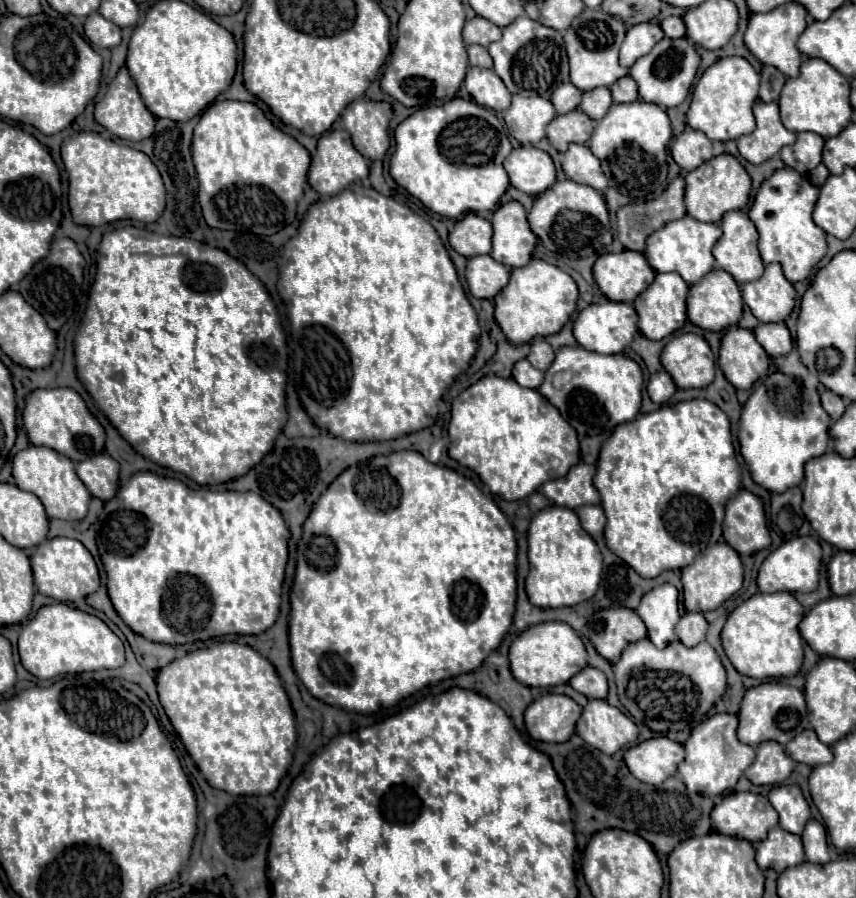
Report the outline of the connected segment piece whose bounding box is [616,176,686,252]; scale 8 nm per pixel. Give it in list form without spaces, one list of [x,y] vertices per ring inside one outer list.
[[[682,176],[674,178],[668,188],[654,200],[650,202],[642,202],[642,204],[628,204],[628,206],[622,206],[618,208],[616,212],[616,224],[620,222],[620,242],[624,248],[628,250],[636,250],[636,252],[644,252],[646,248],[646,238],[650,234],[654,234],[656,230],[660,230],[666,222],[672,222],[672,220],[678,220],[678,218],[684,218],[686,216],[686,206],[684,206],[684,180]]]

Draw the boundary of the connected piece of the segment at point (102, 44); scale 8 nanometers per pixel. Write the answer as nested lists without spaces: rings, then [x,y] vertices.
[[[98,12],[86,18],[84,34],[90,40],[90,44],[98,48],[114,48],[120,44],[120,28],[114,26],[110,20],[102,18]]]

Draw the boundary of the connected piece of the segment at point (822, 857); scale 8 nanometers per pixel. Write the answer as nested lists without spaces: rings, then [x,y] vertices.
[[[810,820],[802,832],[802,842],[804,842],[804,854],[808,862],[814,864],[826,864],[830,862],[828,856],[828,840],[826,840],[826,830],[820,822]]]

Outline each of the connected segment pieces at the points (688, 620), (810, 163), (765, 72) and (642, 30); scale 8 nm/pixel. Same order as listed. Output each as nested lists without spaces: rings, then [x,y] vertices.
[[[688,612],[680,618],[678,626],[676,626],[676,634],[678,634],[678,640],[692,648],[696,644],[700,644],[706,636],[706,628],[708,628],[708,622],[704,618],[704,614],[700,612]]]
[[[800,132],[794,144],[782,148],[780,156],[788,168],[800,174],[808,174],[822,160],[822,146],[824,146],[824,140],[818,134]]]
[[[764,66],[762,68],[762,80],[760,80],[760,94],[758,94],[758,98],[762,102],[778,102],[784,82],[786,82],[786,76],[778,68]]]
[[[658,20],[644,22],[642,26],[632,26],[620,48],[620,64],[626,68],[632,68],[632,64],[640,56],[648,54],[662,38],[664,38],[664,34],[662,34]]]

